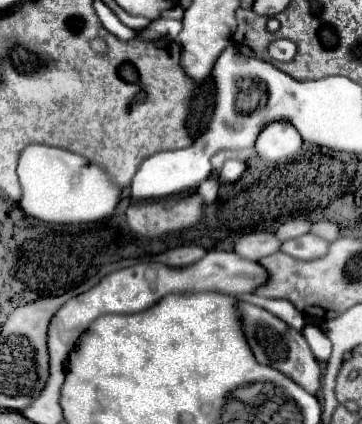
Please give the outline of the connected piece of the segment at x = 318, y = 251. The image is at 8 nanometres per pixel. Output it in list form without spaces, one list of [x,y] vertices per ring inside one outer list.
[[[314,233],[302,235],[300,239],[290,239],[282,243],[282,251],[296,259],[318,259],[328,253],[330,243]]]

